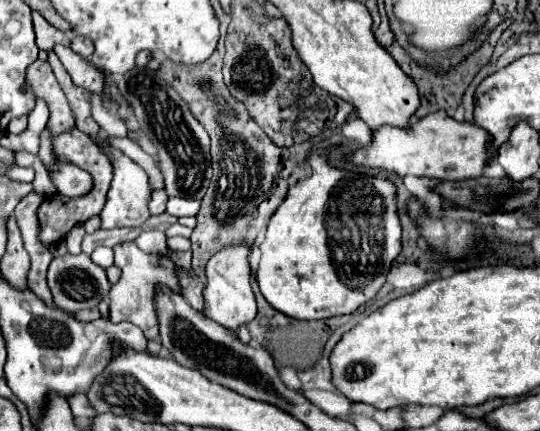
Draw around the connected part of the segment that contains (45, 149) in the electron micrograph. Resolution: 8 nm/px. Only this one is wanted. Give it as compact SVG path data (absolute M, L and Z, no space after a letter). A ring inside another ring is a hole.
M47 128L42 131L40 136L40 150L38 156L45 166L51 165L55 160L52 154L52 140Z

